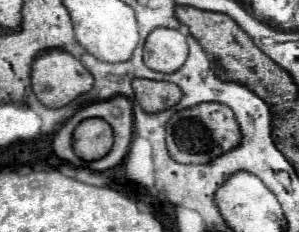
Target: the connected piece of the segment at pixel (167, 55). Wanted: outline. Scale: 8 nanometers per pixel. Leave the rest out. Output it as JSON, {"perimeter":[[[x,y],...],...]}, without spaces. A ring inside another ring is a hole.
{"perimeter":[[[156,28],[144,44],[144,62],[156,72],[178,70],[188,56],[188,44],[182,30]]]}

